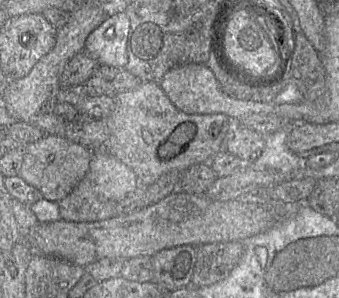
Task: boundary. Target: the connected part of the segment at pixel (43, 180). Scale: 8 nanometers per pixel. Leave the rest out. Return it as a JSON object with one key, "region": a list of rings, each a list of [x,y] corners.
{"region":[[[47,134],[24,145],[23,154],[19,176],[35,187],[44,199],[59,202],[87,175],[92,150],[62,136]]]}

